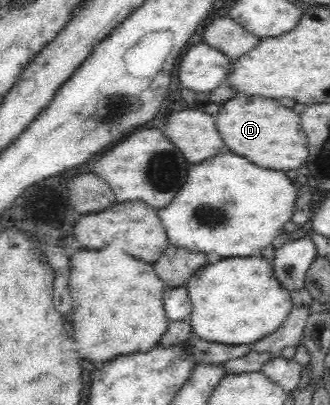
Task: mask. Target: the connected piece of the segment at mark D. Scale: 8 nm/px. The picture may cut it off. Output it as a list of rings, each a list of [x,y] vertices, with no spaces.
[[[240,93],[229,98],[215,117],[215,124],[227,150],[247,158],[260,168],[295,172],[307,164],[308,142],[300,115],[281,105],[278,99],[247,96]]]

